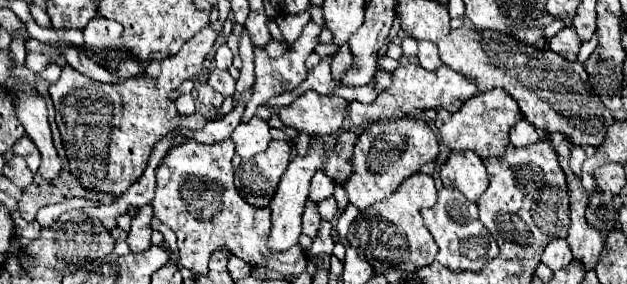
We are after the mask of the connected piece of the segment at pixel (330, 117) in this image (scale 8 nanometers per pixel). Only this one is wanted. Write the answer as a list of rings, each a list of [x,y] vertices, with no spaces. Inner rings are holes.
[[[309,90],[299,96],[291,106],[285,106],[281,110],[259,106],[255,114],[267,120],[273,112],[279,112],[285,126],[291,126],[299,132],[331,136],[341,128],[341,122],[345,120],[347,100],[339,96],[323,96],[315,90]]]

